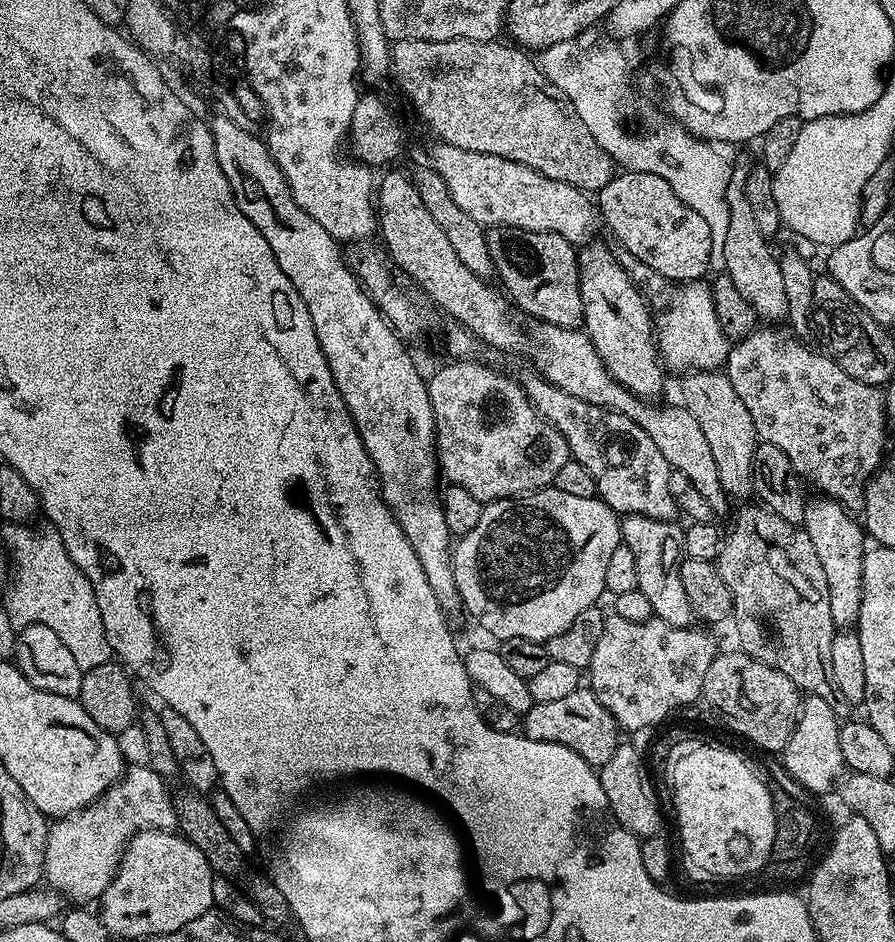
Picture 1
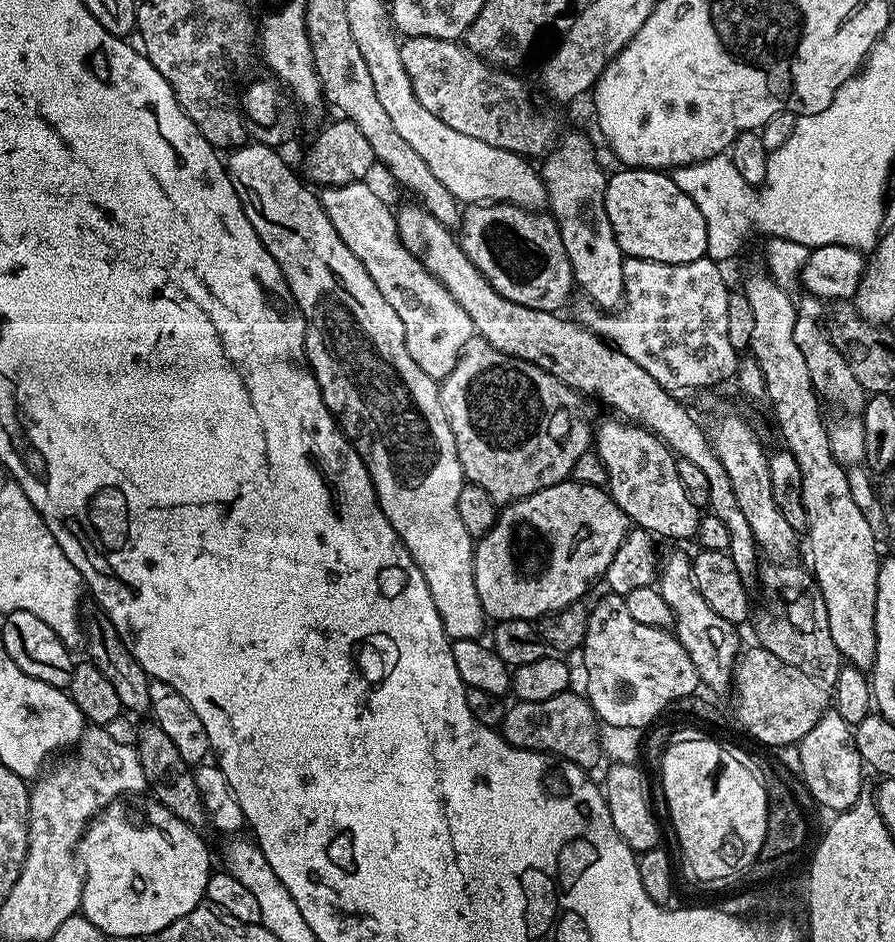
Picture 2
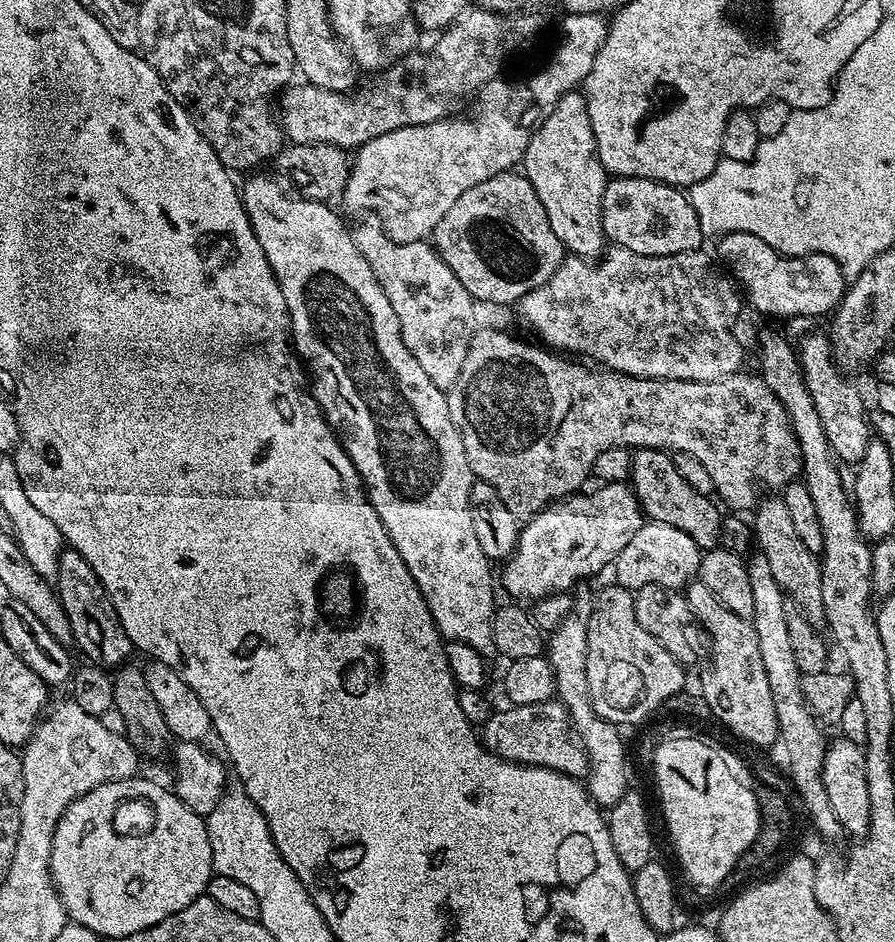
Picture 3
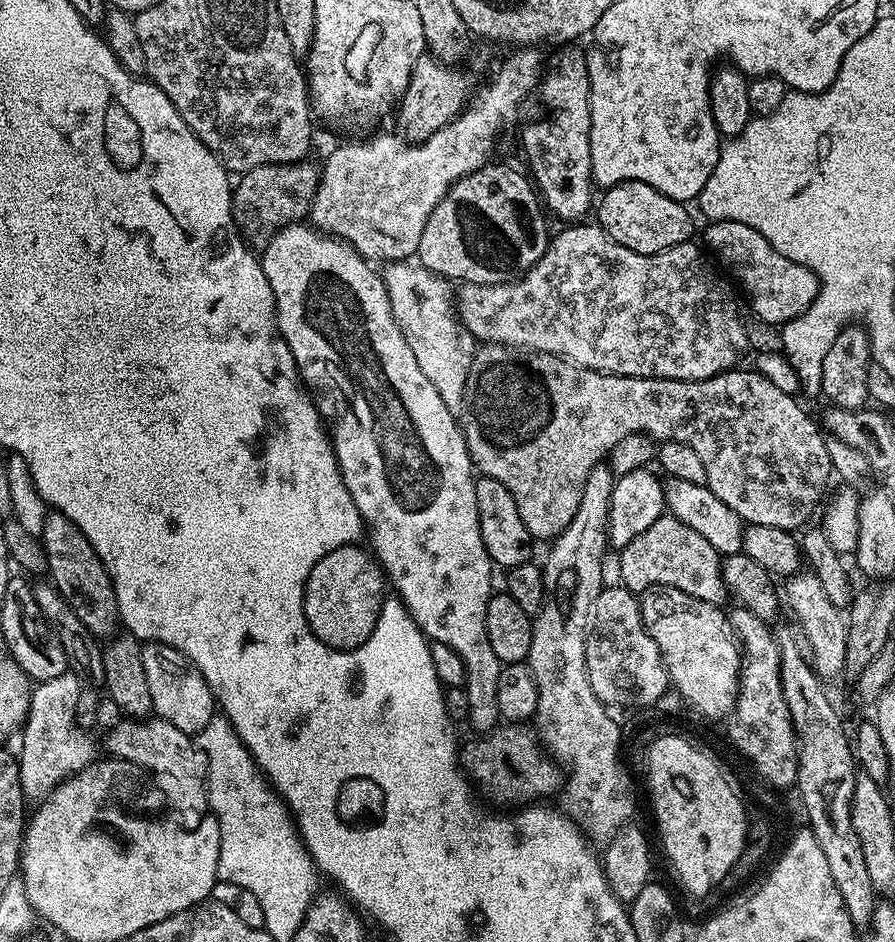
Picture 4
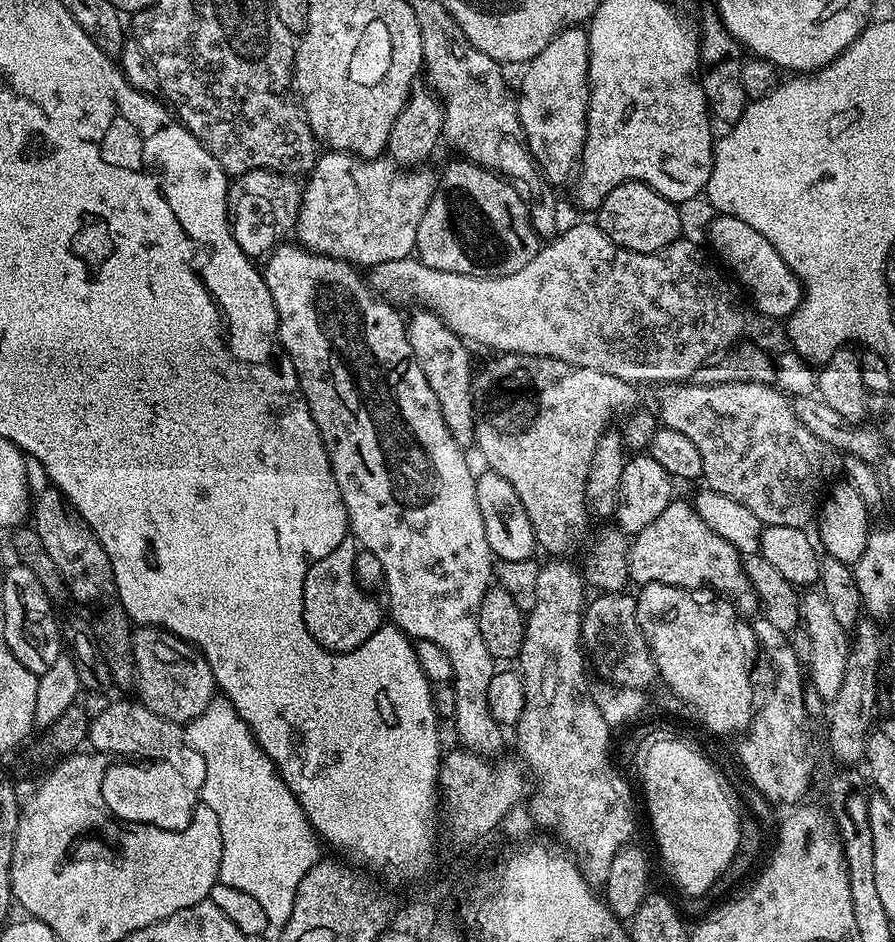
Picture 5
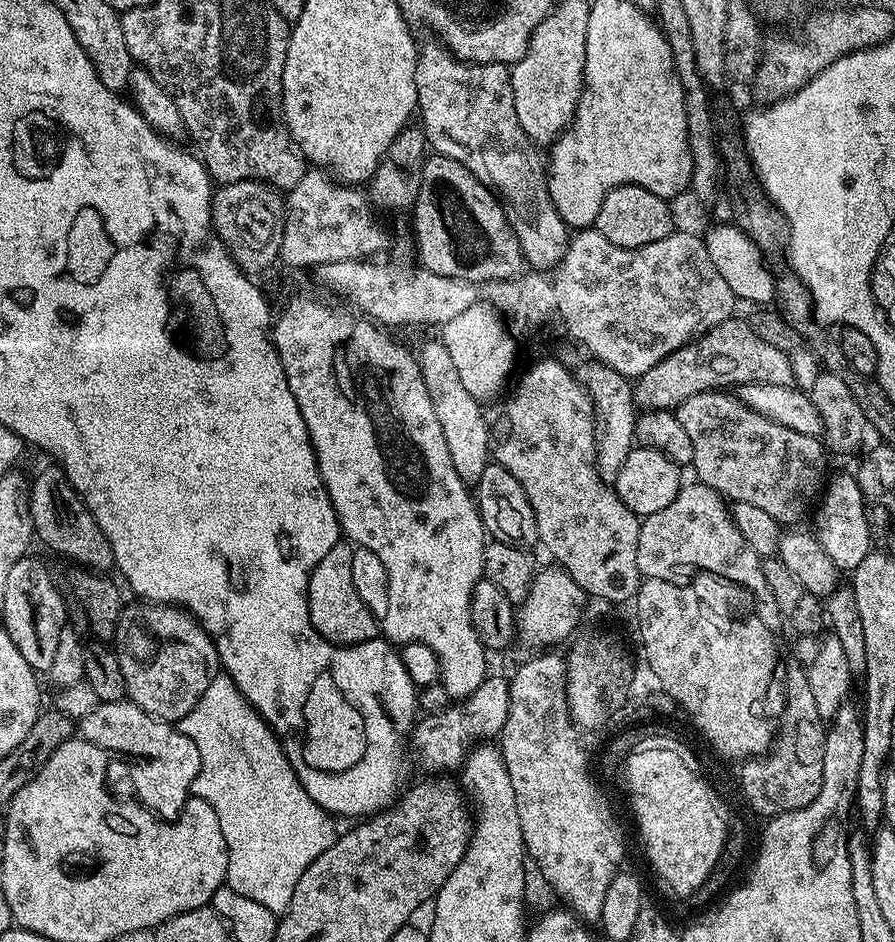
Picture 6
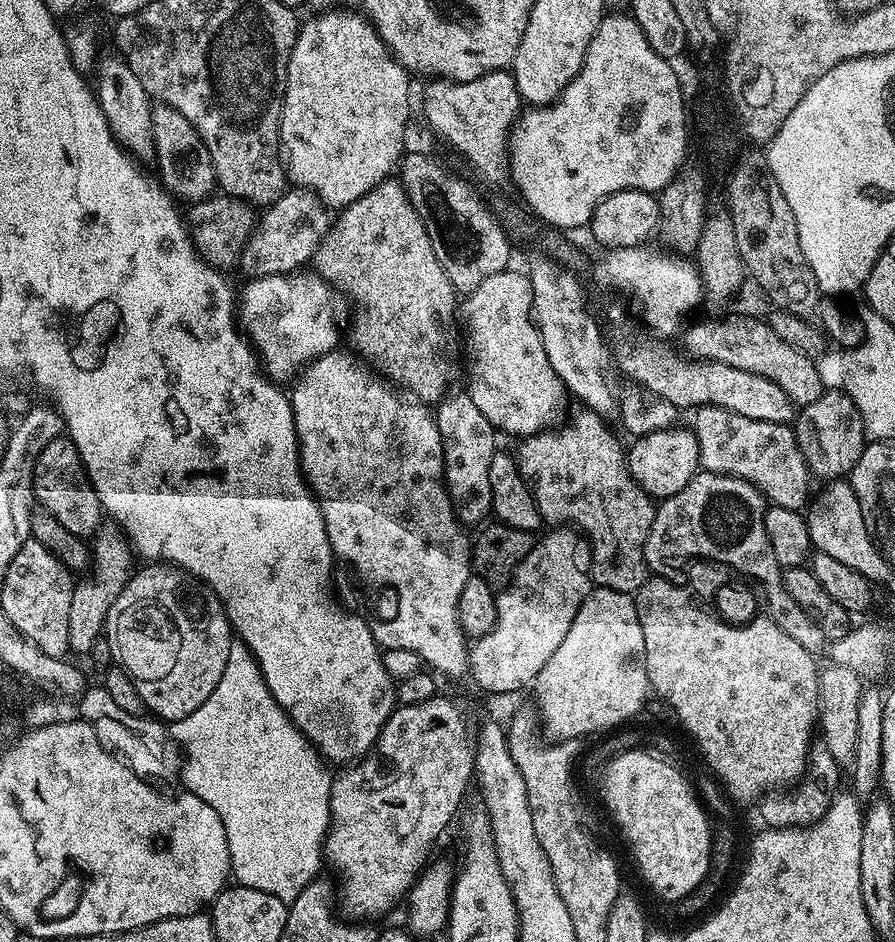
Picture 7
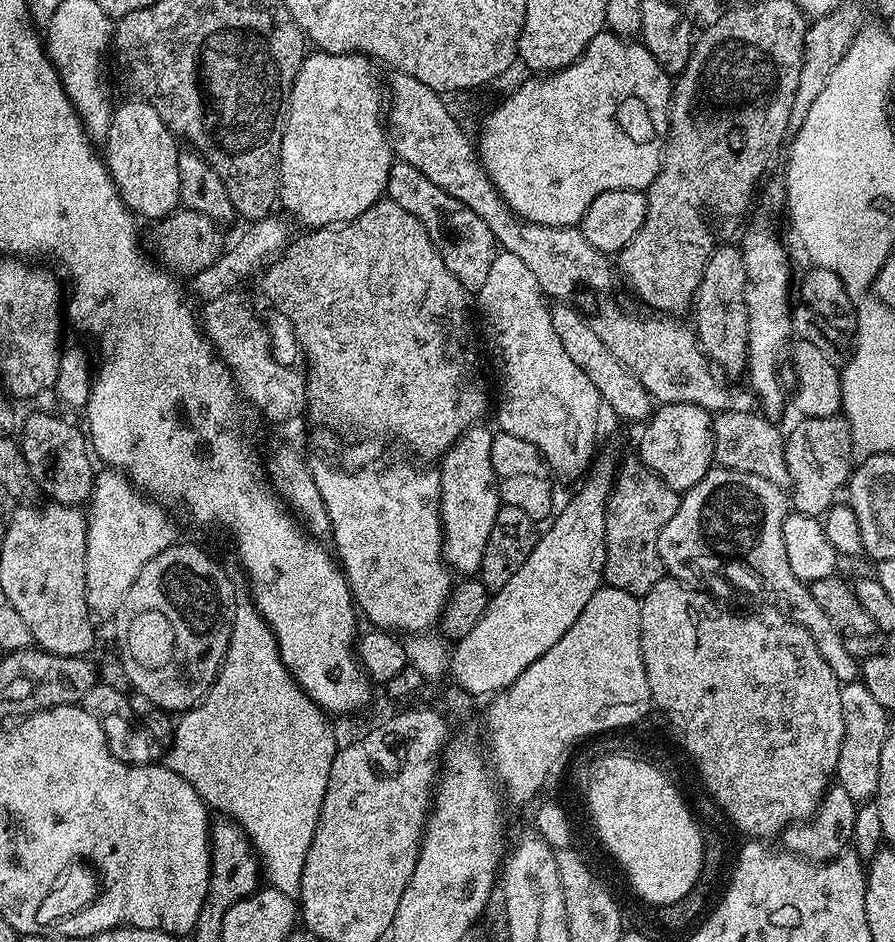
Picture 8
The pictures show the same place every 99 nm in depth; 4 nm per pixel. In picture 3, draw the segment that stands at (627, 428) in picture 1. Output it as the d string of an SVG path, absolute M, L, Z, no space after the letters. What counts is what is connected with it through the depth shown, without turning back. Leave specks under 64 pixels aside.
M659 448L635 449L632 452L630 487L636 493L640 508L649 521L657 520L678 526L678 530L684 530L690 534L690 538L694 538L701 550L717 547L721 543L722 512L717 501L712 496L698 494L694 486L685 482L669 453Z

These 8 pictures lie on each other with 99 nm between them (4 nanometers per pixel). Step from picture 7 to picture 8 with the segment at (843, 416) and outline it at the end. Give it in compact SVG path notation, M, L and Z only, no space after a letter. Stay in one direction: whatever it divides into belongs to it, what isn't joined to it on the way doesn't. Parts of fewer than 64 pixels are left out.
M840 414L830 418L800 418L797 421L784 441L790 504L795 511L820 518L837 503L836 491L847 485L854 471L852 431Z

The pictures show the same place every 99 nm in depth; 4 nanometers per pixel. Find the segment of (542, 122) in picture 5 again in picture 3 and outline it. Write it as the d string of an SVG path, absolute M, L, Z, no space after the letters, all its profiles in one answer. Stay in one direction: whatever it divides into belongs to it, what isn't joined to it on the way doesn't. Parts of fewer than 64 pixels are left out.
M583 91L565 94L543 118L544 125L533 131L522 161L522 175L534 186L538 202L546 210L550 230L558 234L571 255L596 258L605 251L602 226L602 198L610 176L596 153L594 130Z

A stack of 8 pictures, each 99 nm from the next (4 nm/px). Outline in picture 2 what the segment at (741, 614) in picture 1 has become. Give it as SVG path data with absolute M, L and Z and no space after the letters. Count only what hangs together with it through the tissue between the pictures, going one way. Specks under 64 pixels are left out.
M776 562L768 567L762 572L764 604L768 609L757 611L754 616L759 647L776 654L783 662L802 670L821 684L835 685L842 657L830 635L830 618L826 618L826 602L816 585L816 577L807 567L799 568L796 562Z

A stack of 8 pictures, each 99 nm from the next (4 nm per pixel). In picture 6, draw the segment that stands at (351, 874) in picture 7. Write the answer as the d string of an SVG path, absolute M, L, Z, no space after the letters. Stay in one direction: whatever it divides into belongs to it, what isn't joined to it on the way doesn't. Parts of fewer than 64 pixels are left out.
M489 674L485 676L482 686L478 686L478 690L474 690L474 694L470 694L459 706L449 706L444 712L425 715L413 727L410 737L411 747L414 752L416 747L421 762L432 771L432 774L440 774L448 770L444 768L459 769L463 765L464 757L468 755L473 745L483 741L485 738L499 737L500 731L506 726L506 718L510 710L510 690L508 686L509 681L505 677L503 680L500 676Z

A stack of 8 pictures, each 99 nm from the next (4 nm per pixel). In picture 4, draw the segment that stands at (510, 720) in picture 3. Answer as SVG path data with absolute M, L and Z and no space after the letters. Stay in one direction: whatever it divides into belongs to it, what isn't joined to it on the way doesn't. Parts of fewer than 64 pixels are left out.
M504 722L473 737L459 745L458 759L469 781L477 789L484 788L486 795L516 804L512 806L524 806L532 801L543 801L543 796L555 797L561 791L565 773L548 755L539 735L527 723Z

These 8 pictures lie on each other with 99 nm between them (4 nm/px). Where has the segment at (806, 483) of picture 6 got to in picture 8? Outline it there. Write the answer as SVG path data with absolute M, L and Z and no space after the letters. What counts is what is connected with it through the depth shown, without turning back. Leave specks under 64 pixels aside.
M759 411L717 412L712 422L712 433L716 446L715 463L721 468L733 468L743 472L758 474L766 482L774 482L780 487L789 485L789 471L786 468L784 441L785 433L776 429L777 425Z

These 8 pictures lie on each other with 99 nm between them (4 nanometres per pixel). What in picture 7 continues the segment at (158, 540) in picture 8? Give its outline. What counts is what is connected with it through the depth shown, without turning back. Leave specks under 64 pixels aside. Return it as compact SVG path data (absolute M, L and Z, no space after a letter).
M104 530L95 537L96 548L94 544L91 549L92 567L90 577L92 576L92 584L77 583L72 589L68 647L73 653L91 653L94 642L101 639L102 633L105 631L110 606L114 606L118 594L127 584L128 577L133 571L134 553L127 539L119 531L116 532Z

